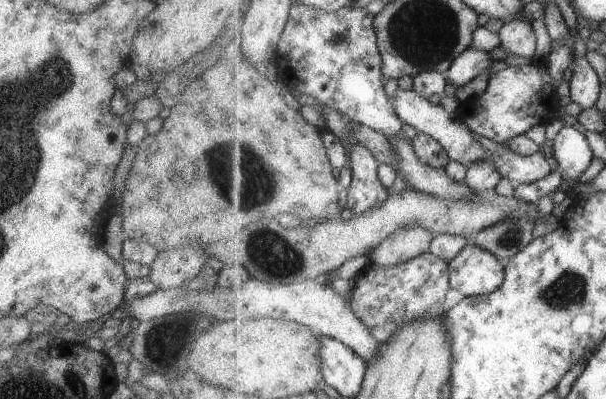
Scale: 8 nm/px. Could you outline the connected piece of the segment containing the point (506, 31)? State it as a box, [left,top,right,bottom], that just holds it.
[500,18,537,61]

